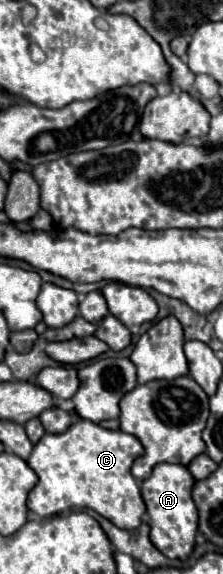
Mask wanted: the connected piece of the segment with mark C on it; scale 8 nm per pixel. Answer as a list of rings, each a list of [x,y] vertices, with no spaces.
[[[77,420],[61,434],[43,434],[43,440],[33,446],[27,460],[39,476],[39,482],[27,496],[27,508],[39,516],[53,516],[71,508],[91,508],[117,528],[133,530],[145,514],[139,484],[131,474],[131,464],[139,454],[143,454],[139,438],[121,430],[101,428],[89,420]]]

